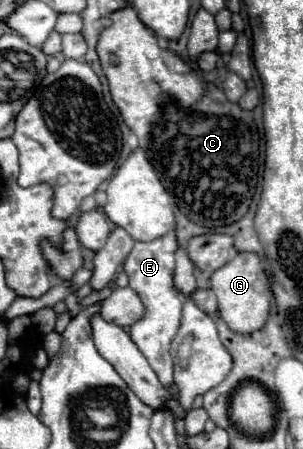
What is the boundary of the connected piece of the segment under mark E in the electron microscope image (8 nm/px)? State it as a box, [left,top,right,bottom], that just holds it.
[123,239,183,387]

